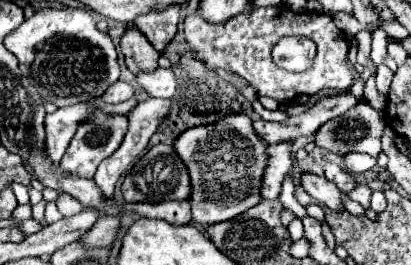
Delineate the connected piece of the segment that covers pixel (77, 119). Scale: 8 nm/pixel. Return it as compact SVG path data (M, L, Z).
M76 104L68 108L58 108L54 114L46 114L46 140L44 140L44 154L52 164L60 164L64 150L68 148L70 138L74 136L78 124L86 120L90 114L90 106Z

